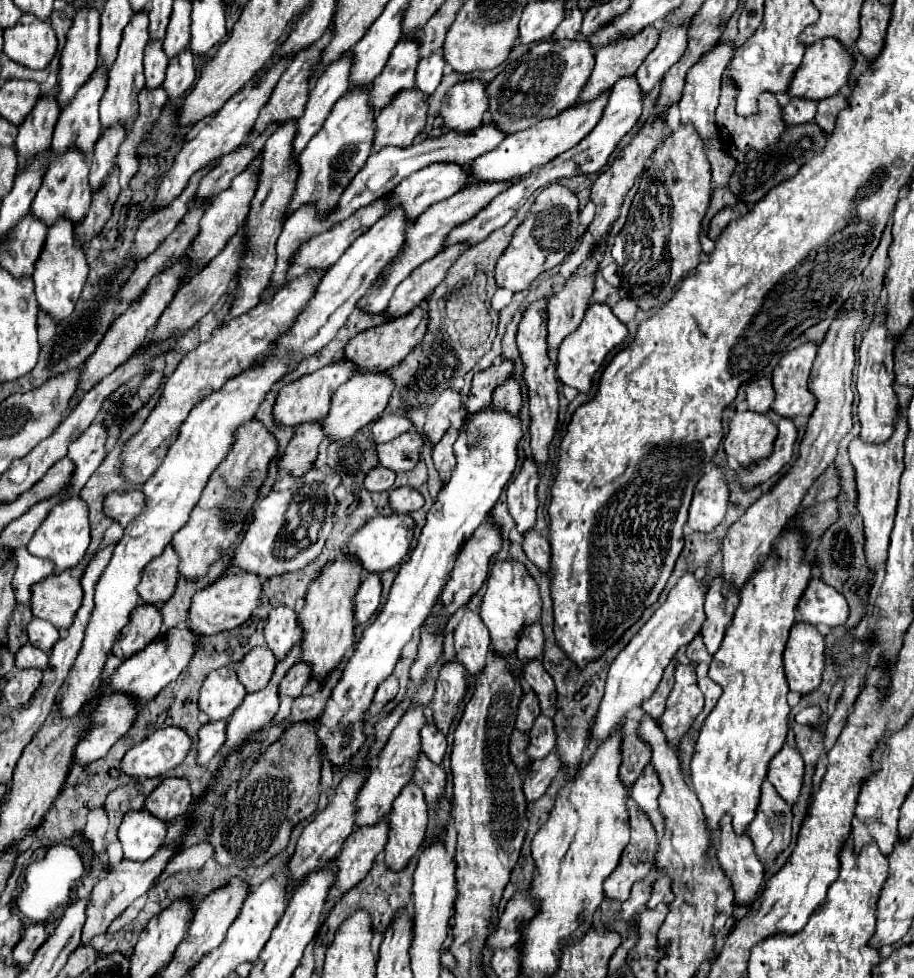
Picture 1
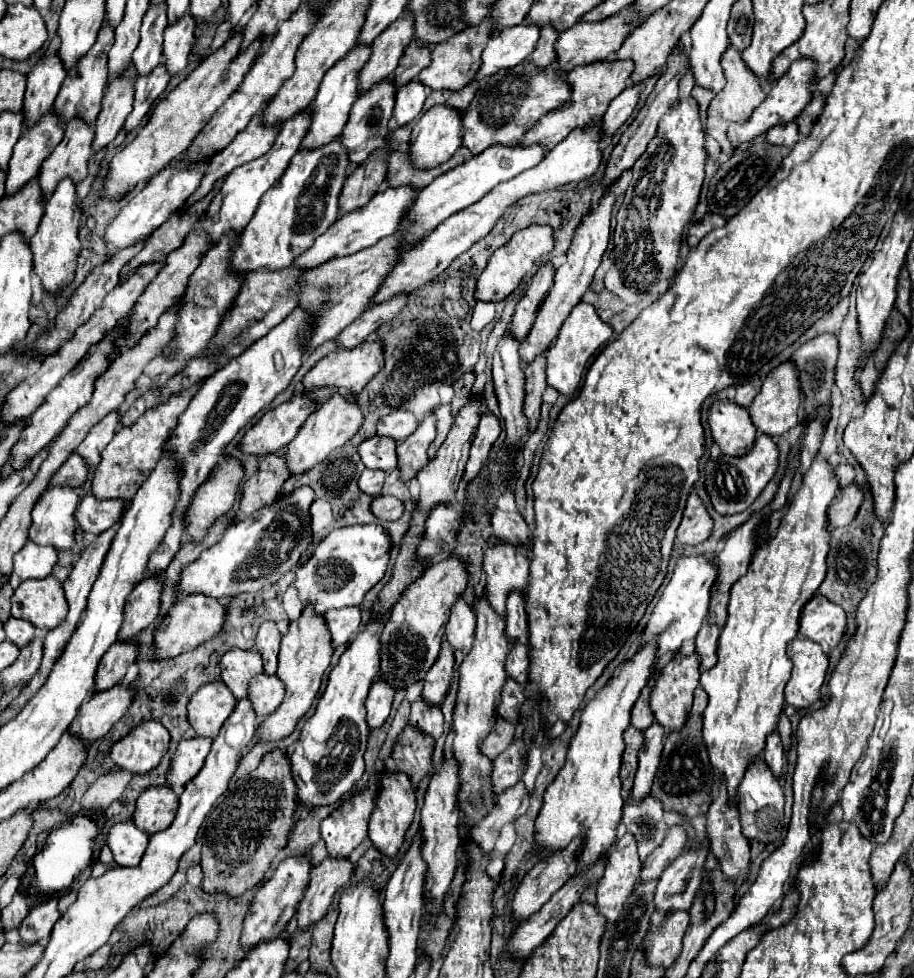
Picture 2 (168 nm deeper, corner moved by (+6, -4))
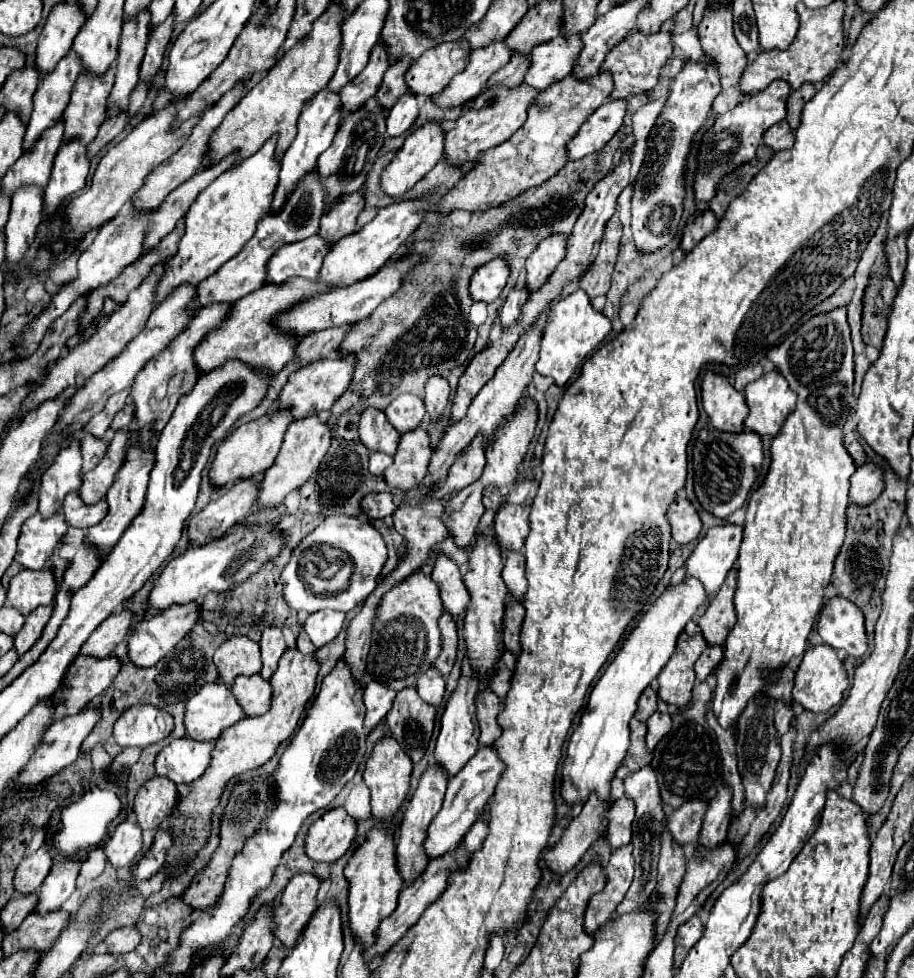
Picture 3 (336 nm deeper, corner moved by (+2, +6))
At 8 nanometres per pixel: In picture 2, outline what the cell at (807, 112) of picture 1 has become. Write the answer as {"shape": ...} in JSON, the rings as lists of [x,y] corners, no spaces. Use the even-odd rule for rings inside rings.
{"shape":[[[789,122],[789,124],[781,124],[781,126],[775,126],[767,132],[767,138],[765,138],[769,144],[781,144],[781,146],[787,146],[791,148],[793,144],[799,142],[799,128],[795,122]]]}

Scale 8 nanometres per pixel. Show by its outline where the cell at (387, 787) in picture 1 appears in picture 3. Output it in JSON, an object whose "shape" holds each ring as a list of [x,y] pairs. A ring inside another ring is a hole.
{"shape":[[[343,806],[327,810],[315,820],[307,834],[307,854],[317,862],[339,860],[357,836],[357,820]]]}

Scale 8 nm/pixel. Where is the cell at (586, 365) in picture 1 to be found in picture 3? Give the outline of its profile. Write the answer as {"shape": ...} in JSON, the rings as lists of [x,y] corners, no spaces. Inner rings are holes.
{"shape":[[[575,290],[573,294],[565,296],[563,300],[557,300],[551,306],[549,320],[543,330],[543,340],[541,340],[541,358],[535,364],[535,370],[541,376],[551,376],[557,386],[565,386],[567,380],[575,374],[575,370],[587,360],[587,356],[605,340],[605,336],[613,330],[611,320],[603,314],[597,312],[591,306],[589,296],[585,290]]]}

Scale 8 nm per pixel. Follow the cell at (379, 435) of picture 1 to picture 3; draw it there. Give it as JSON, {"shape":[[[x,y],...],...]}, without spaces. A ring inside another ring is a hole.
{"shape":[[[401,394],[387,406],[385,416],[403,434],[407,430],[413,430],[423,420],[425,404],[413,394]]]}

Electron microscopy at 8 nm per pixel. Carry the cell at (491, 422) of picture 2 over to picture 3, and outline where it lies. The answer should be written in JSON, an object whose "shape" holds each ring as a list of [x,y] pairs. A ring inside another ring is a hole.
{"shape":[[[479,434],[465,448],[465,452],[461,452],[455,458],[453,466],[449,468],[449,474],[447,474],[443,488],[437,490],[437,498],[439,500],[449,498],[451,494],[473,484],[483,474],[483,466],[485,466],[485,438]]]}

